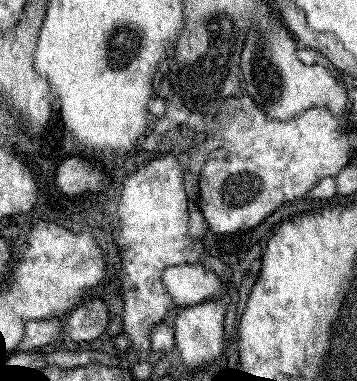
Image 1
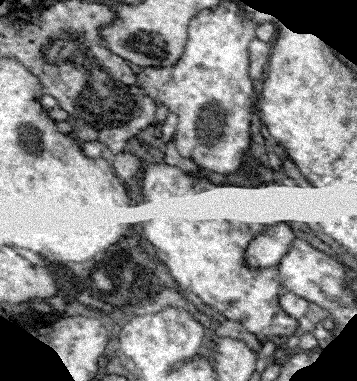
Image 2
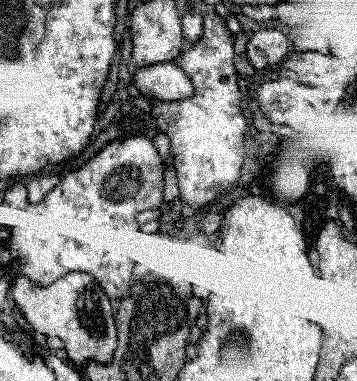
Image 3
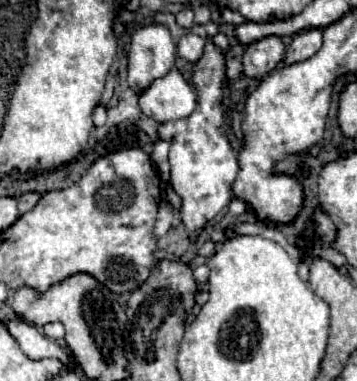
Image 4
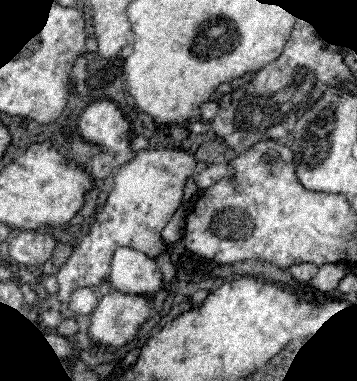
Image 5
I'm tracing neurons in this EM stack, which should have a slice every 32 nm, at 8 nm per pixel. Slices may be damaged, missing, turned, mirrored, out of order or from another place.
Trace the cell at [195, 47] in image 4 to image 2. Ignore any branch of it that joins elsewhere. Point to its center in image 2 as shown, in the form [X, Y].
[291, 305]

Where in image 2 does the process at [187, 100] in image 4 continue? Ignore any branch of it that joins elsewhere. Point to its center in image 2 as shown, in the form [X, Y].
[275, 240]

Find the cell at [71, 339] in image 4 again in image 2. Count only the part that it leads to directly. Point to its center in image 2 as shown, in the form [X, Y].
[154, 33]

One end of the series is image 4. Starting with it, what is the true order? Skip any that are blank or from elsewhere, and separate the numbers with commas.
4, 5, 1, 3, 2

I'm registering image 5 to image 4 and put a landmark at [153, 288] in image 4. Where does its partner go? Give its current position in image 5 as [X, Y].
[257, 128]

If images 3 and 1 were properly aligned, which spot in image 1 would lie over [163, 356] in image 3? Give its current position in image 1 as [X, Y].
[196, 41]

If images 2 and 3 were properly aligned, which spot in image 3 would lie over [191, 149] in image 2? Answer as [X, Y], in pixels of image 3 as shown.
[155, 183]

